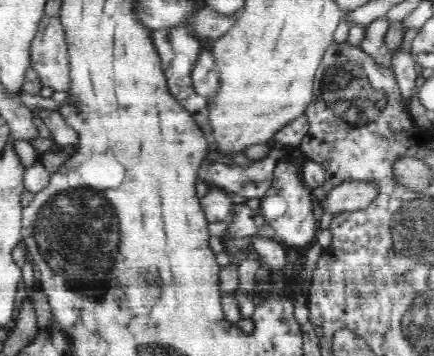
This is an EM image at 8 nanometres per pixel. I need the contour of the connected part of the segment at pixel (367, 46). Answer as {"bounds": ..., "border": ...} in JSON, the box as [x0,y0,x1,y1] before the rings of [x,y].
{"bounds":[360,16,391,69],"border":[[[386,16],[374,20],[366,28],[364,39],[360,42],[360,48],[366,54],[374,57],[378,65],[386,65],[388,69],[391,69],[391,51],[384,42],[384,36],[386,36],[390,26],[391,24],[388,23]]]}

